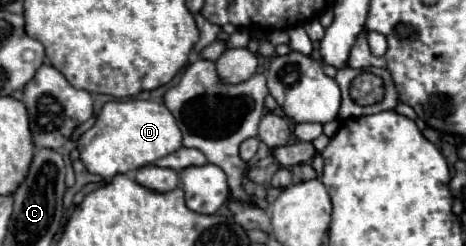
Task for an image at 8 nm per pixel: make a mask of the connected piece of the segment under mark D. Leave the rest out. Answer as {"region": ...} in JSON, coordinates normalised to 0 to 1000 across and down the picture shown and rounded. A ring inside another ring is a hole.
{"region":[[[273,402],[225,419],[217,459],[208,467],[208,500],[174,549],[165,606],[191,703],[217,711],[221,728],[238,728],[255,703],[290,695],[380,614],[388,598],[388,573],[388,524],[371,459],[354,435],[354,419]]]}

